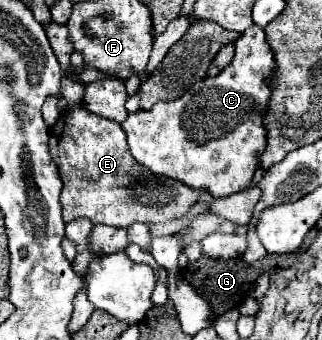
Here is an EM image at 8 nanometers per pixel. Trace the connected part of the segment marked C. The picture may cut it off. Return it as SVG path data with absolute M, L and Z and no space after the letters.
M249 27L237 41L235 41L235 57L233 61L217 75L205 77L197 81L185 95L177 101L159 101L149 111L131 113L123 121L123 131L127 133L127 143L131 155L153 171L155 175L177 179L189 187L205 187L213 197L227 197L241 189L247 189L253 181L257 171L257 155L265 149L265 129L263 129L263 113L267 111L269 87L267 77L273 73L273 53L265 41L265 33L261 27Z

